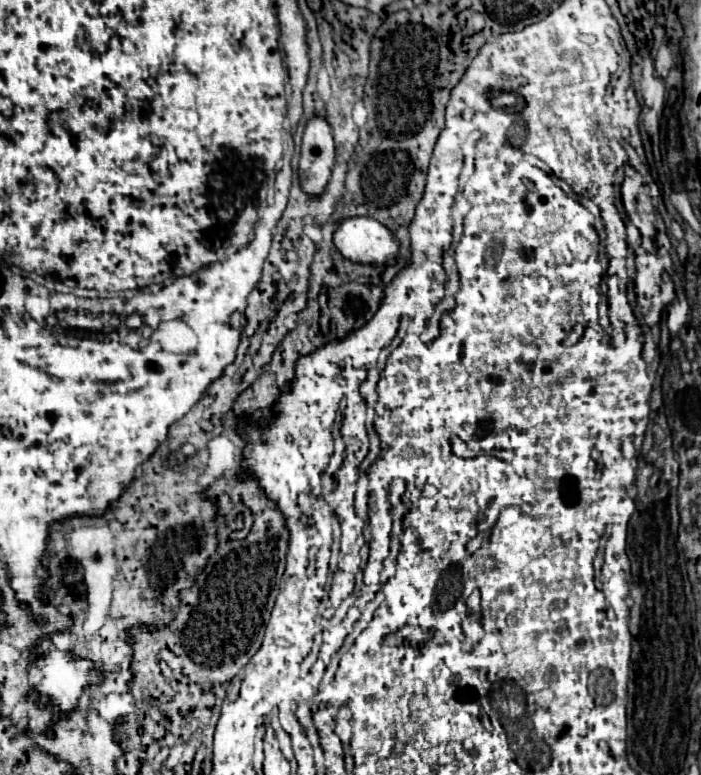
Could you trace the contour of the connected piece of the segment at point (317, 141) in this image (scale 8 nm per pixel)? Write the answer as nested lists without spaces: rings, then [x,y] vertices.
[[[313,118],[303,134],[301,142],[301,160],[299,160],[299,178],[305,194],[319,198],[323,194],[331,170],[335,164],[335,148],[331,128],[323,118]]]

